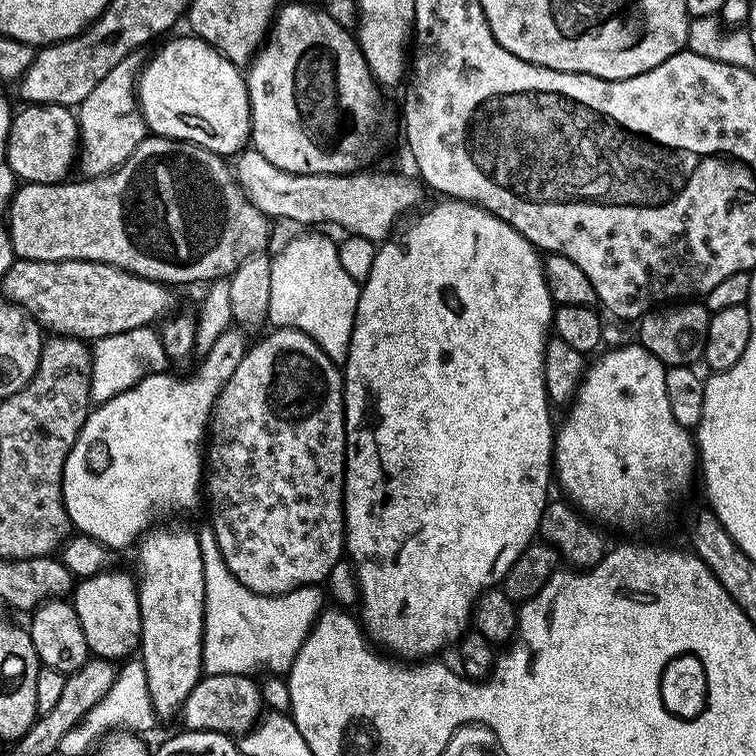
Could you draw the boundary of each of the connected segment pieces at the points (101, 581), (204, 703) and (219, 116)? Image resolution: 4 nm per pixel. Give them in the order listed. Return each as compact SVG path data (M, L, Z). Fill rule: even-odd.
M103 570L81 579L74 588L74 603L89 653L102 660L120 662L140 646L140 594L133 577L131 580L124 572L112 571Z
M204 674L190 690L178 713L183 727L189 732L223 732L243 734L256 723L262 712L260 685L251 675Z
M173 35L165 39L153 56L147 57L138 77L138 107L144 115L151 135L194 142L206 150L225 158L235 157L249 147L252 134L250 98L245 73L225 58L217 48L211 48L197 36Z

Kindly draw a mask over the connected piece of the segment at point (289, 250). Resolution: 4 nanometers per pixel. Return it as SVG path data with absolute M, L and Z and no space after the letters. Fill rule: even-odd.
M308 230L305 236L296 236L280 253L272 256L270 270L270 306L267 323L272 328L293 328L308 337L327 354L336 365L342 366L348 360L350 338L354 330L354 314L358 314L360 284L342 266L337 241L323 236L320 230Z

